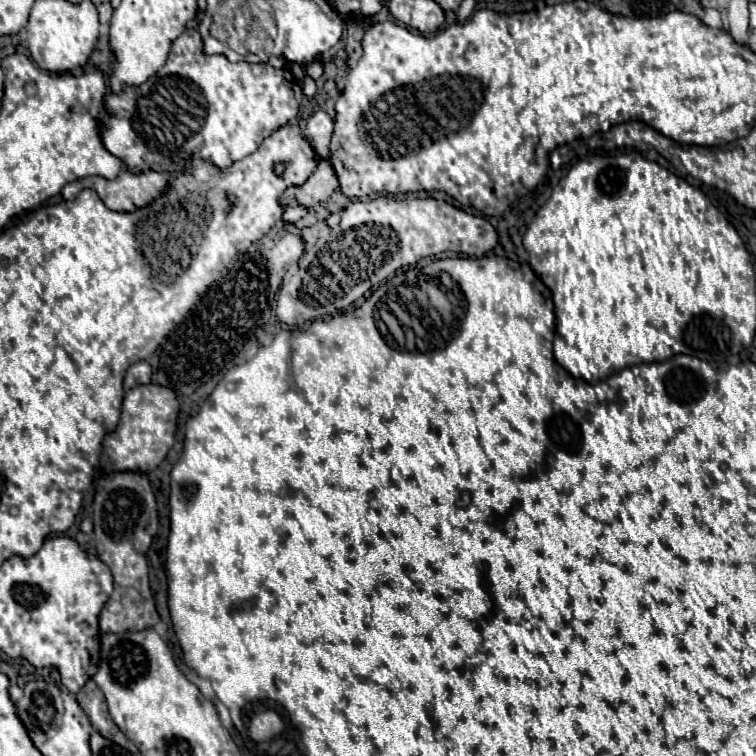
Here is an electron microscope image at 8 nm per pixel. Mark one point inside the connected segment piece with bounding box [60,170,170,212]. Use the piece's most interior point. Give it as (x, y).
(130, 190)

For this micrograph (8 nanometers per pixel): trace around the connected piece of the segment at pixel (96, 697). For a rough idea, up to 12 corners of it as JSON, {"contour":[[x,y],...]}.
{"contour":[[94,680],[76,694],[92,726],[108,740],[130,750],[132,742],[108,714]]}

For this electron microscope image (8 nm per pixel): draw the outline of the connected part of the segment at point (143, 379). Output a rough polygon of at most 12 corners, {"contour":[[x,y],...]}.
{"contour":[[136,362],[126,370],[124,390],[150,384],[152,368]]}

